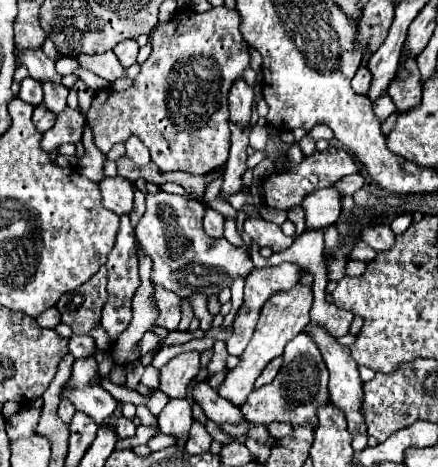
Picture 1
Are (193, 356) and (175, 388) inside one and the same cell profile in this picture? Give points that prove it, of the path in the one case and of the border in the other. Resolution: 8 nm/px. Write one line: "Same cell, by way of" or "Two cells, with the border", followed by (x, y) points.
Same cell, by way of (175, 379)

